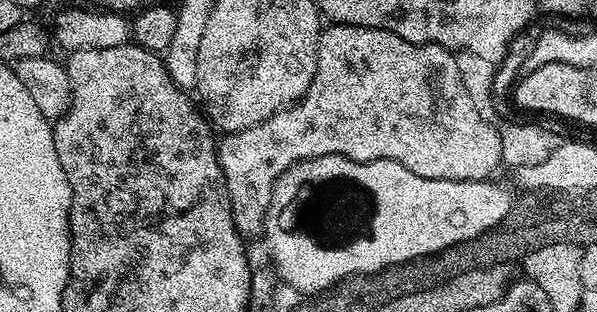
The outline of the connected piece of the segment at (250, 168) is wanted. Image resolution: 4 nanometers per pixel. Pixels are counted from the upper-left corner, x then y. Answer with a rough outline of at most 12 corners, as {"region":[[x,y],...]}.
{"region":[[329,23],[310,90],[218,140],[259,237],[300,160],[501,167],[500,129],[441,44]]}

